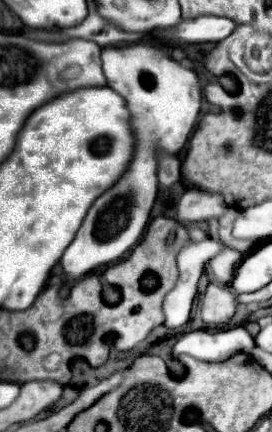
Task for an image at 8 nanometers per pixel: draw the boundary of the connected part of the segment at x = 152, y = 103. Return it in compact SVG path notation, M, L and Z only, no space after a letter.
M133 43L125 47L103 47L101 59L109 87L127 101L131 111L131 127L137 139L135 157L125 175L93 203L73 243L63 253L61 267L69 279L83 279L97 267L119 261L139 243L157 197L157 151L179 153L183 149L195 127L203 99L197 73L171 59L157 45Z

